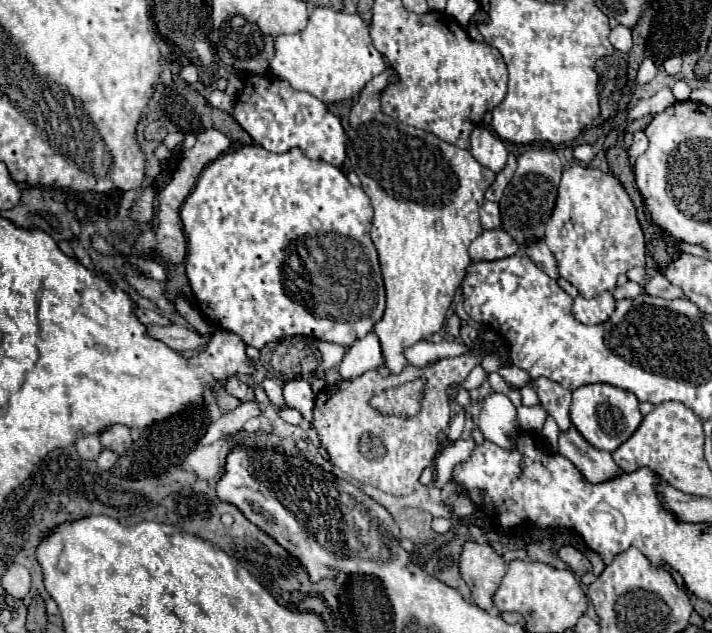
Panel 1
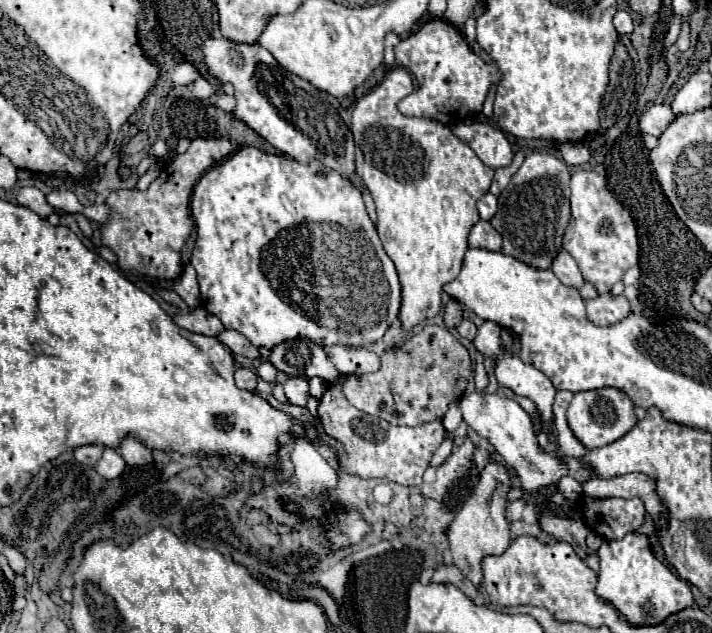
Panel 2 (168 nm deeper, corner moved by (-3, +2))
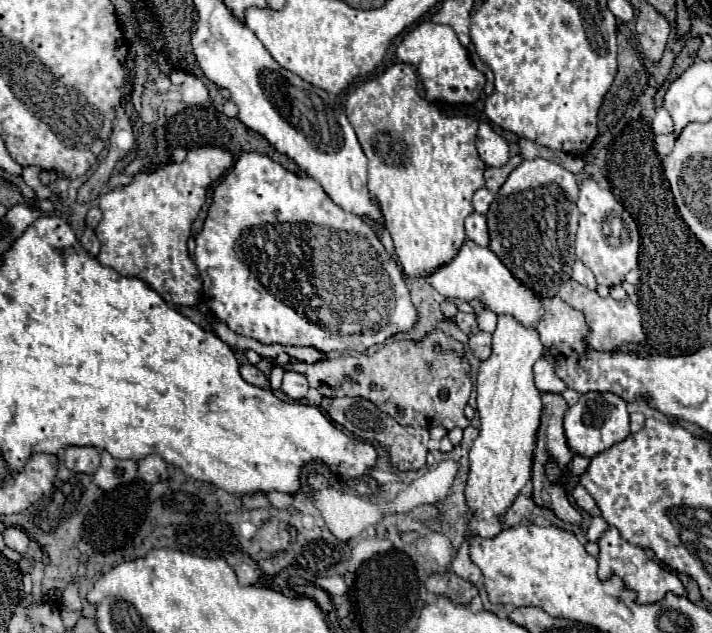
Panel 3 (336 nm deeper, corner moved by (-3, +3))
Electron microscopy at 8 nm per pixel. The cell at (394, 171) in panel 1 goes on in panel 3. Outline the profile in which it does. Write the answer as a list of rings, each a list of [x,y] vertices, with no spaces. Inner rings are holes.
[[[396,63],[380,77],[370,79],[350,91],[346,115],[368,157],[368,189],[384,215],[384,227],[394,241],[394,251],[402,271],[410,279],[426,279],[428,273],[448,265],[466,241],[464,219],[474,213],[472,195],[484,187],[486,165],[476,153],[478,121],[472,117],[444,117],[432,103],[418,95],[416,71],[406,63]]]

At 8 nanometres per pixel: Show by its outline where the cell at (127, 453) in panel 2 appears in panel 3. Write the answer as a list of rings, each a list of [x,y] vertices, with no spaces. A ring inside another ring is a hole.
[[[154,453],[144,457],[144,459],[140,459],[138,461],[138,475],[148,483],[156,483],[160,479],[168,479],[168,471],[166,471],[164,459],[154,455]]]

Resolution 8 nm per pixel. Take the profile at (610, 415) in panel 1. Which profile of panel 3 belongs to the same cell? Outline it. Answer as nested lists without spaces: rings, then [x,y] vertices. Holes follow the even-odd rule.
[[[584,393],[578,403],[572,405],[564,415],[564,431],[568,447],[584,457],[594,457],[596,453],[612,447],[614,443],[630,435],[630,417],[626,401],[614,393]]]

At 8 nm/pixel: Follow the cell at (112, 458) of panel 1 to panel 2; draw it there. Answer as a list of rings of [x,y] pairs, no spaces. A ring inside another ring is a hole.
[[[104,448],[104,454],[96,464],[96,472],[106,480],[114,480],[124,472],[124,468],[126,468],[124,458],[114,448]]]

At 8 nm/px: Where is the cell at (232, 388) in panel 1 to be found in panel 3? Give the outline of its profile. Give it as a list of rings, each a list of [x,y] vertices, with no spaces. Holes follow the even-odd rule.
[[[242,365],[240,367],[240,375],[244,377],[244,381],[248,381],[250,385],[256,385],[256,387],[268,387],[268,379],[264,377],[262,371],[258,371],[254,365]]]

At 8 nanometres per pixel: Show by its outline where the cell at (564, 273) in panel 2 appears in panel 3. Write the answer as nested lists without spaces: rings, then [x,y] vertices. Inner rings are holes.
[[[574,261],[574,265],[572,265],[572,275],[570,275],[570,277],[572,277],[574,281],[586,285],[588,289],[596,289],[596,279],[594,279],[592,271],[590,271],[584,263],[580,263],[580,261]]]

